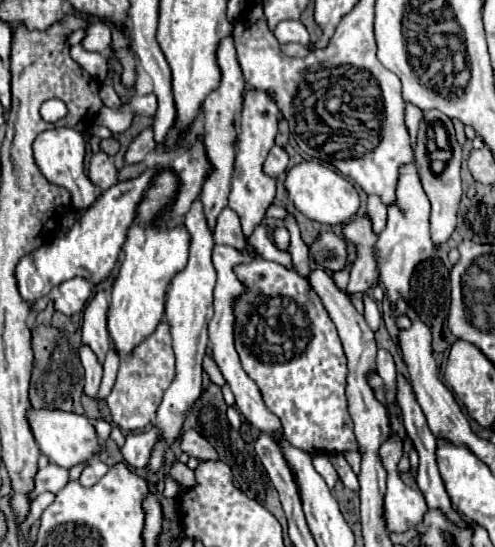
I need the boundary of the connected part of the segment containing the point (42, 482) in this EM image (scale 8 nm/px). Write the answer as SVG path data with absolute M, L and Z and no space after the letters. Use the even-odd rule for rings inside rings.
M44 454L39 456L39 471L35 475L35 487L31 491L31 497L35 499L37 495L51 491L57 493L61 487L67 485L69 481L69 473L63 467L55 467L55 463L49 463L48 458Z

